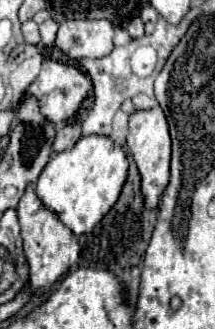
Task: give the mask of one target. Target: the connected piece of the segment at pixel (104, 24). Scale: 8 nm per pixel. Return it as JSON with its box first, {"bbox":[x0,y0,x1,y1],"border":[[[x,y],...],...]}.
{"bbox":[55,19,113,59],"border":[[[107,19],[63,21],[55,45],[71,59],[105,57],[113,49],[113,25]]]}

